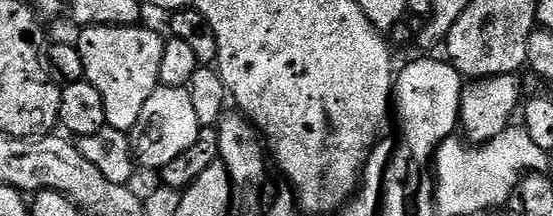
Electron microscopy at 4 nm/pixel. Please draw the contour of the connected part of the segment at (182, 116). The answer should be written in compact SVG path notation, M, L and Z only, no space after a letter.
M158 86L151 97L147 97L147 105L143 105L143 113L139 113L139 121L135 121L133 130L128 132L128 144L132 148L132 156L138 164L160 169L165 167L183 149L189 148L201 132L199 117L195 117L195 108L191 105L188 87Z

